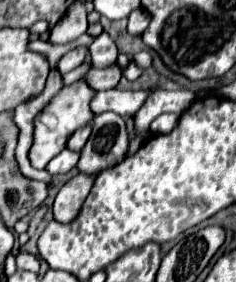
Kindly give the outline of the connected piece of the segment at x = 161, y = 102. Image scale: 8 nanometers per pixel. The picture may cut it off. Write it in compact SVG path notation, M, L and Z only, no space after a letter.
M154 90L148 94L146 102L142 104L142 108L134 114L134 122L136 122L136 130L138 130L138 138L132 138L130 142L130 154L138 152L138 148L144 142L144 136L150 136L150 122L164 114L164 112L174 112L174 114L182 114L184 110L190 108L190 104L196 100L196 94L192 94L190 90L176 90L176 92L168 92L168 90Z

